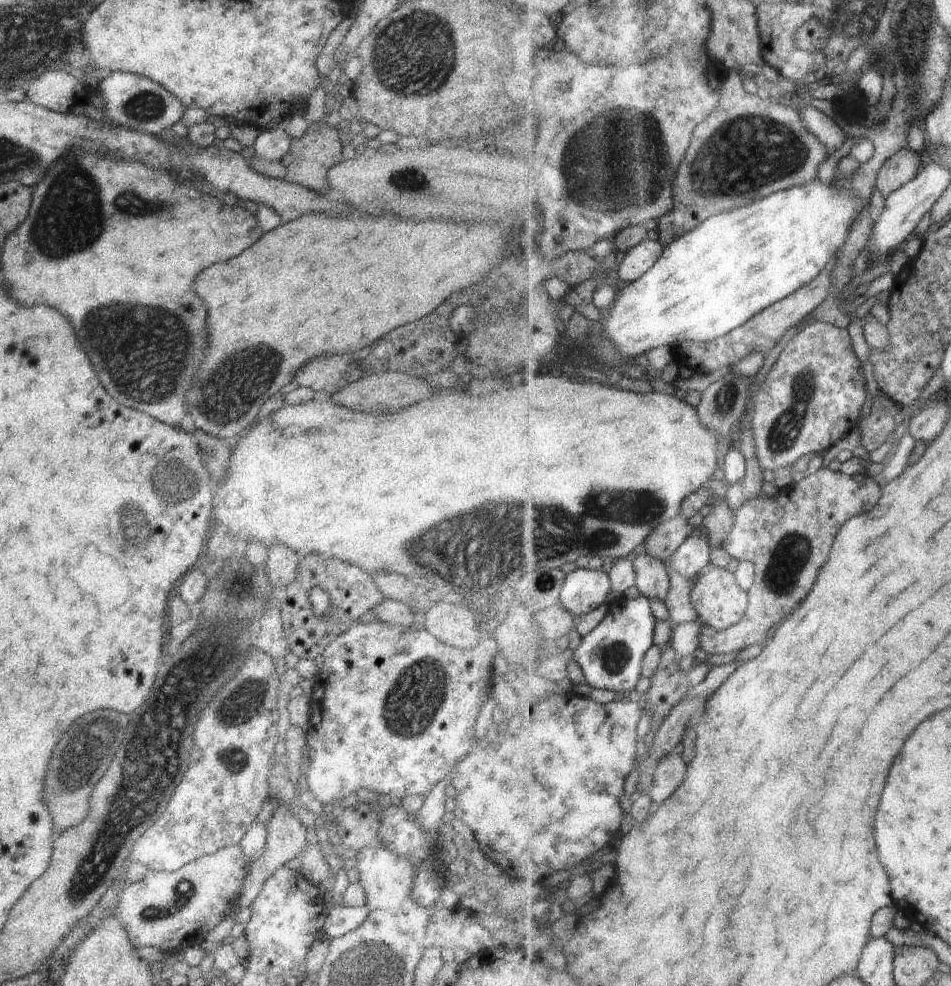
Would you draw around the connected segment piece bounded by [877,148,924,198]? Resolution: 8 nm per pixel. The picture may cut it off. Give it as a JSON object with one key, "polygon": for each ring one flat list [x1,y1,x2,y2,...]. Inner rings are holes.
{"polygon":[[908,148,890,157,880,169,877,188,888,198,893,192,912,182,924,168,921,153]]}

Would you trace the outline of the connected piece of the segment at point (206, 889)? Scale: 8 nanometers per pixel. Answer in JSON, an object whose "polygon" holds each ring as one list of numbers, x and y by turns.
{"polygon":[[238,844,193,860,174,872,150,870,140,882,127,884,118,891,119,902,113,914,137,949,156,946,164,953,184,952,189,946,202,944,206,934,214,930,228,913,237,909,237,901,249,867,250,861]]}

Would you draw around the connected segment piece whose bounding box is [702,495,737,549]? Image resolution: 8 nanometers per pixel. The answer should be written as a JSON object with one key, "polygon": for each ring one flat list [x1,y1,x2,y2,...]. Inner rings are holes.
{"polygon":[[722,495,713,505,711,513,704,518,702,528,711,538,714,549,724,548,737,523,737,514,731,509,728,500]]}

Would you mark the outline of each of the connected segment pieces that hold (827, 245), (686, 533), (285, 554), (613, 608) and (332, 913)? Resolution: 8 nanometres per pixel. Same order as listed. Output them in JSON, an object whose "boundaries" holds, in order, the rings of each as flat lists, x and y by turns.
{"boundaries":[[[818,180,818,182,812,182,808,186,798,186,794,190,772,194,772,196,768,196,764,200,758,200,756,204,740,208,736,212,718,214,718,216,710,218,710,222,704,222,702,226,698,226,696,230,682,234,681,237,672,240,665,247,665,253,658,261,658,264,642,278,630,283,624,289,613,305,605,310,605,317,601,321,603,334,607,334,612,341,619,345,621,352,626,356,625,358,632,358,639,362,643,362,646,353,658,348,658,346,671,346,675,349,677,345,681,345,686,341,710,342,725,337,745,325,749,320,752,320,752,318,756,317,756,314,760,314,766,308,770,308,772,304,796,294,806,284,811,284,825,270,832,268,850,236,854,223,862,212,863,202,850,190,848,182,822,182,822,180]],[[678,514,674,520,662,522,644,540,644,551,648,556,661,559,668,564,678,549,691,537,693,531,688,520]],[[272,545,267,549,269,559,265,571,272,587,280,591,298,578,300,554,286,545]],[[643,594,630,600,620,596,609,604,610,609,605,619,582,638,574,659,580,664,587,682,593,688,628,695,632,690,636,690,643,676,643,662,650,648,654,646,654,634,659,618,654,612,651,600]],[[337,902,334,909,329,909,321,930,322,938,332,940,348,934,357,929,369,913,369,910,364,907,344,907]]]}

